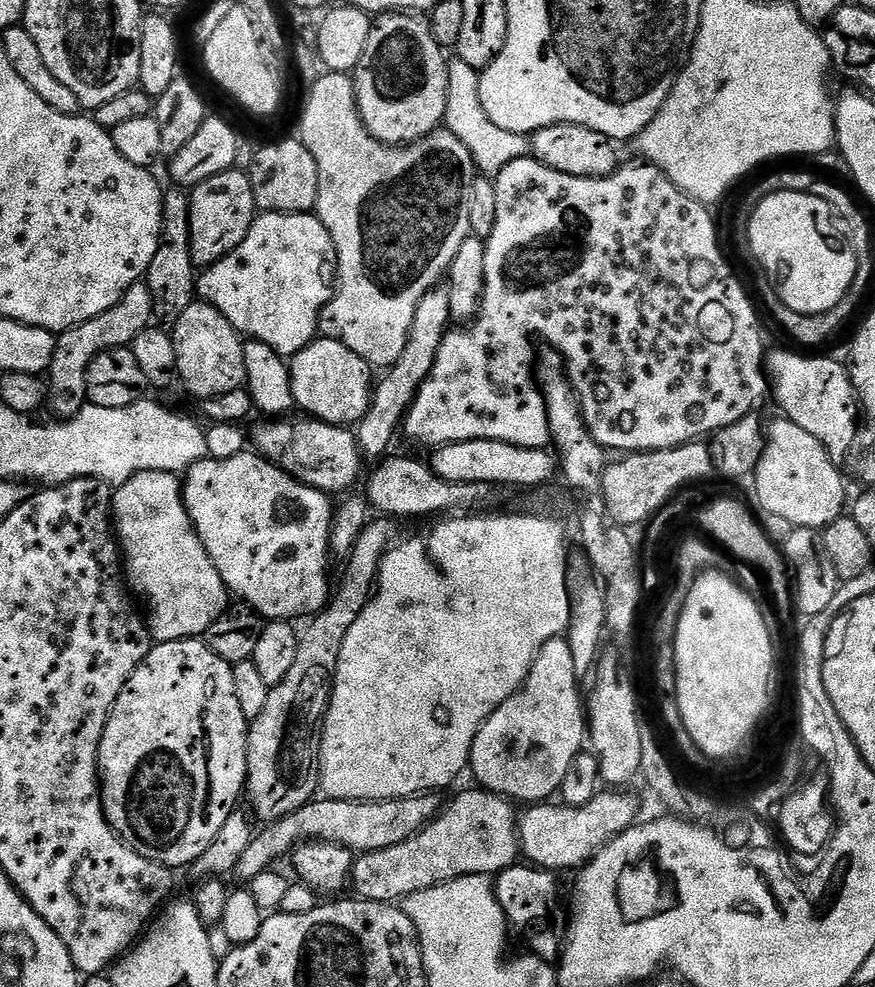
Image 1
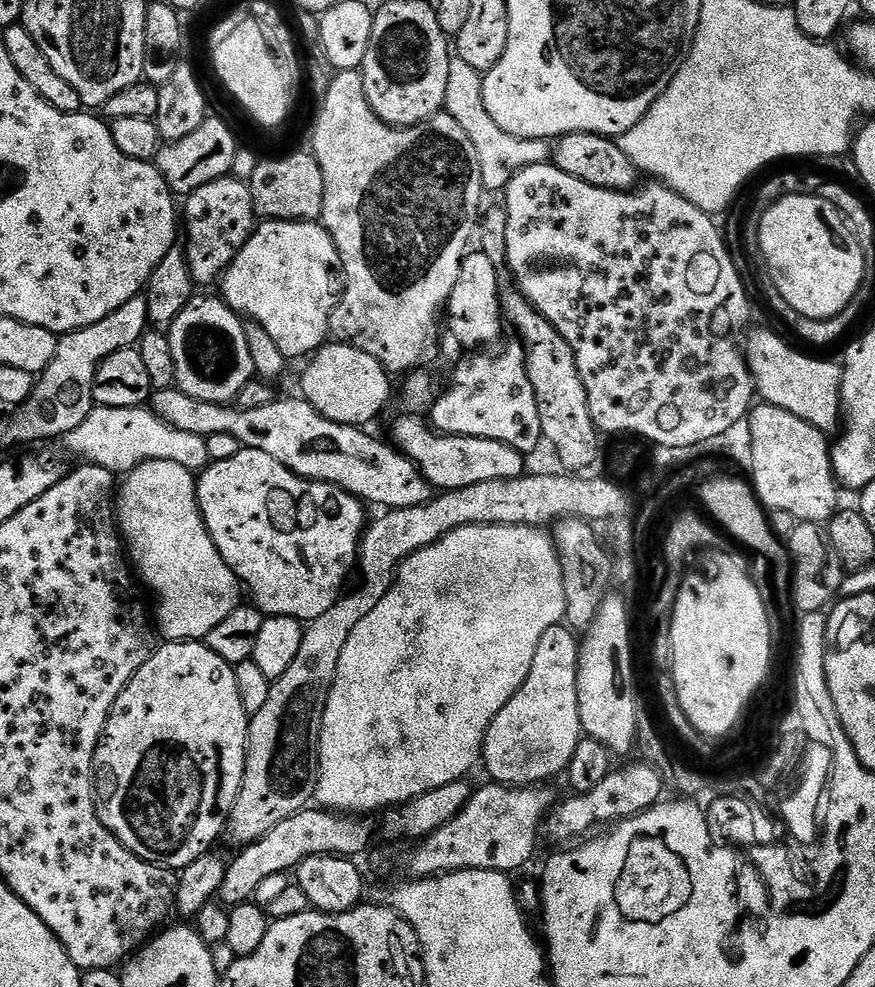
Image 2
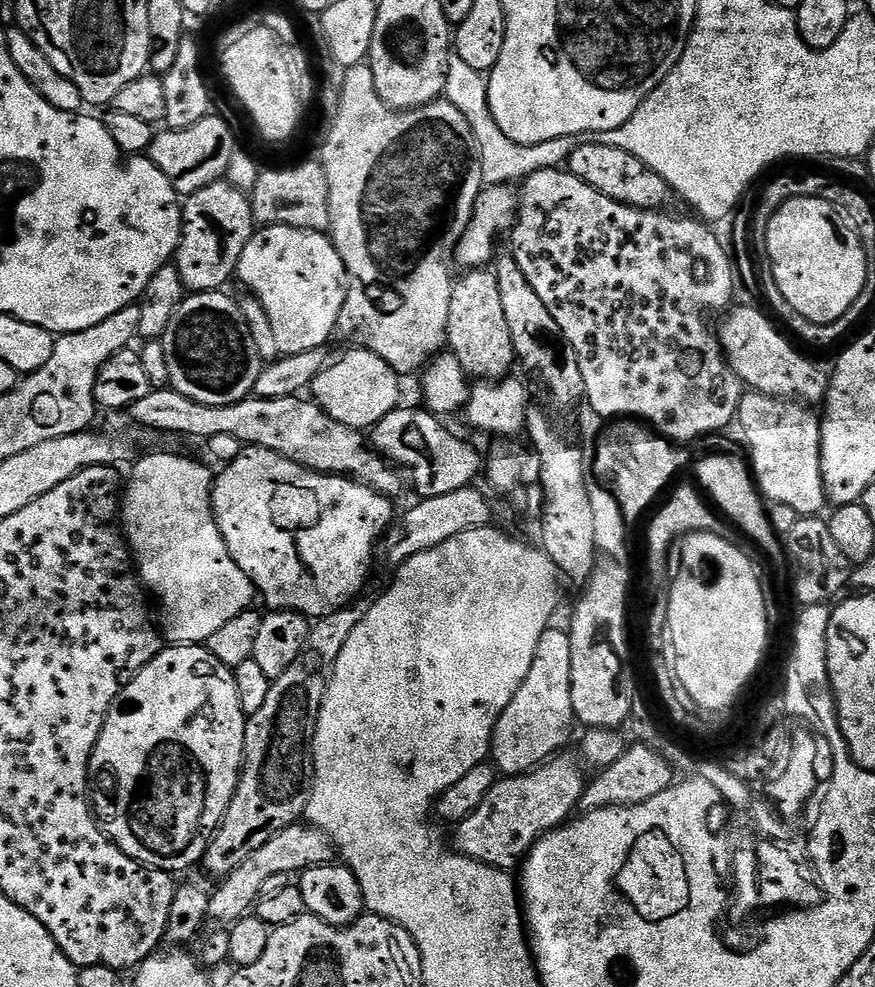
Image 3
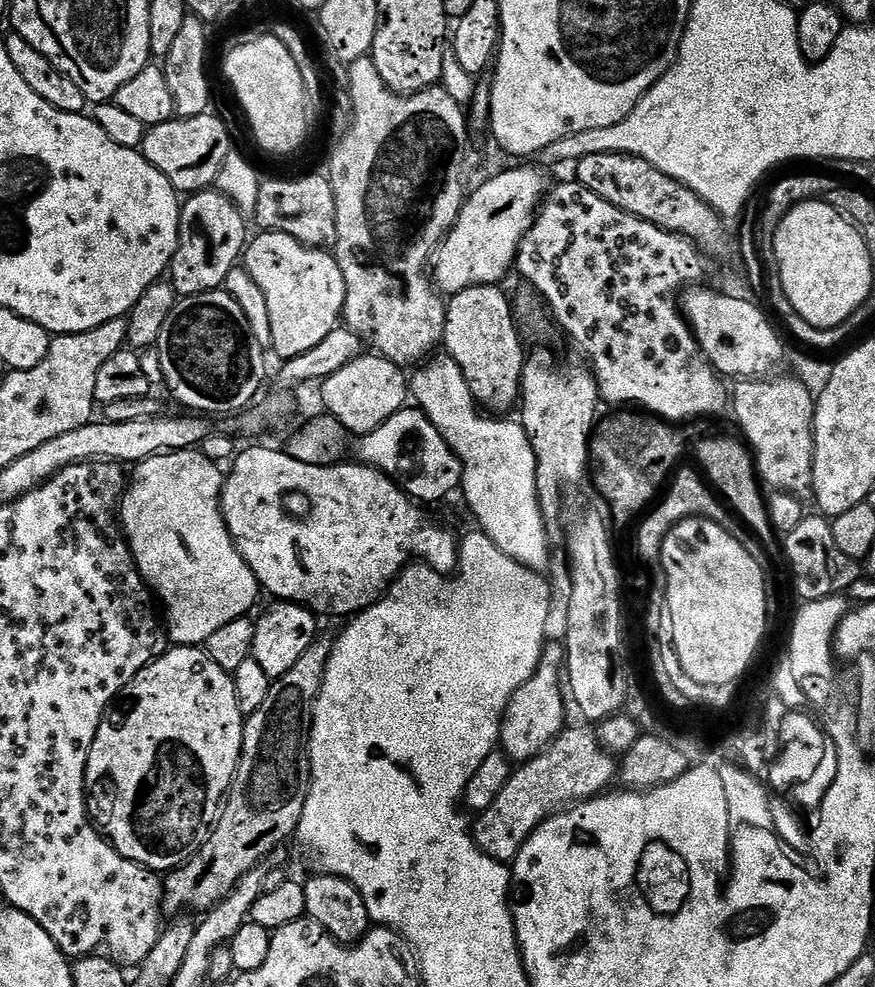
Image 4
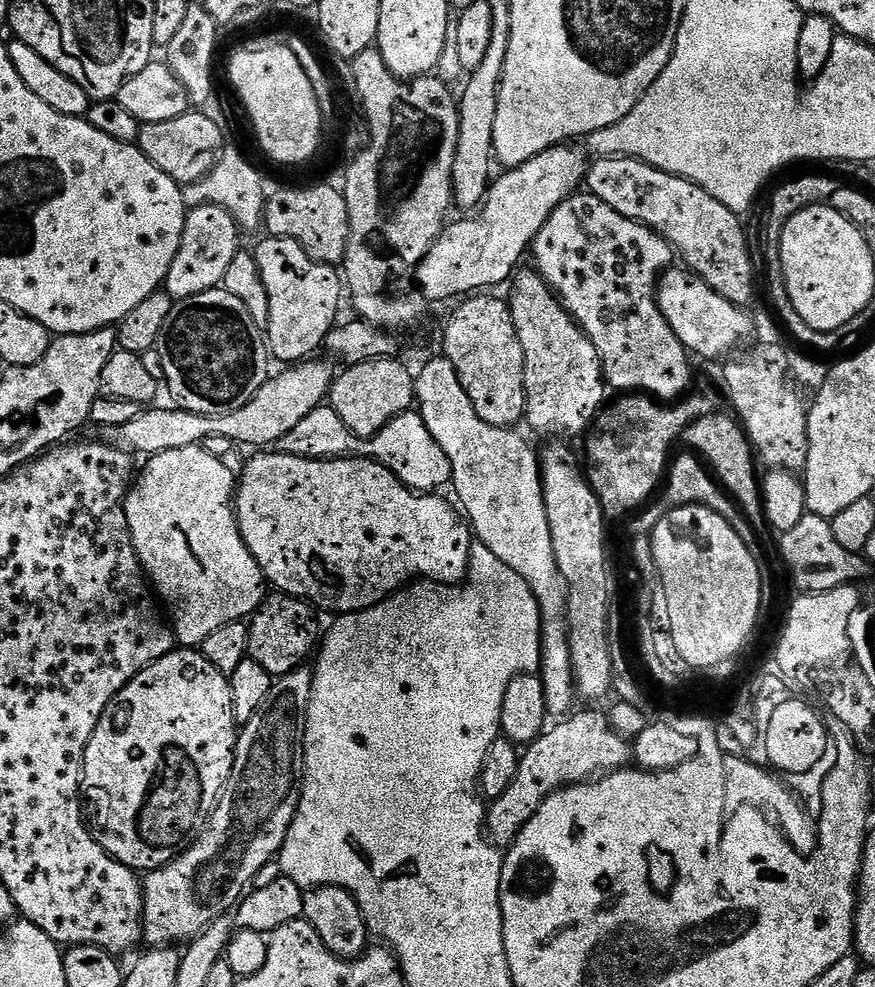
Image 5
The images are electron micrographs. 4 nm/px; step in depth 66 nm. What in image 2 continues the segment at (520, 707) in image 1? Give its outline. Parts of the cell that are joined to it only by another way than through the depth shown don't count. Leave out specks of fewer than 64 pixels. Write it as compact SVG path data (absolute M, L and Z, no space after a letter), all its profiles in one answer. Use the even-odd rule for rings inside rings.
M563 623L555 624L542 636L538 642L538 650L534 650L534 662L530 666L530 674L526 674L526 682L498 710L498 718L490 722L484 735L484 751L482 753L482 768L489 772L491 779L498 784L506 784L514 788L540 786L561 772L568 772L570 758L574 758L574 750L582 738L580 715L578 714L578 658L580 648L577 637L571 628Z

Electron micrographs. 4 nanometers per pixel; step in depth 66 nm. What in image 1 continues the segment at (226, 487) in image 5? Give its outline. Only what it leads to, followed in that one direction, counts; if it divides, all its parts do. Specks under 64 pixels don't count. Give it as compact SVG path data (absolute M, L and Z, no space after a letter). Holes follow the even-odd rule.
M158 470L139 472L115 489L112 515L114 532L122 549L122 568L126 573L127 583L148 599L146 623L153 641L156 644L165 644L175 640L203 637L210 630L212 623L230 606L230 593L224 585L222 574L214 566L210 554L206 554L206 546L202 546L192 526L192 519L184 505L181 477L174 472Z

